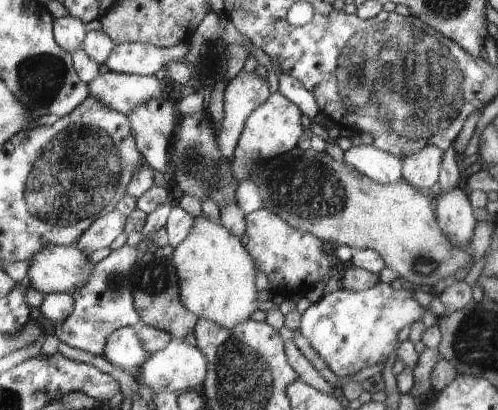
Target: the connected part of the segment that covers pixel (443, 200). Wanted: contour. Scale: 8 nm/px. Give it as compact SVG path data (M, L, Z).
M457 187L437 196L436 214L439 224L451 242L457 246L464 247L471 242L479 221L475 211L468 192L463 188Z

